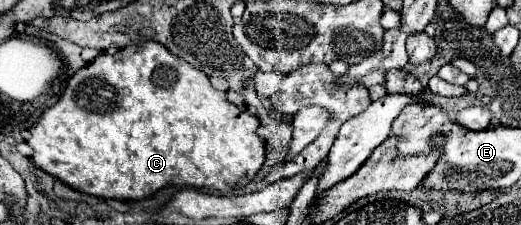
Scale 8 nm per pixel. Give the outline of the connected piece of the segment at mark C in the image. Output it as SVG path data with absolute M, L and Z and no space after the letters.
M146 41L124 47L114 55L102 53L76 71L66 83L58 103L46 109L40 121L30 129L28 145L34 149L34 165L72 189L94 197L136 201L154 195L166 185L206 187L230 193L250 183L266 157L264 143L256 133L258 127L258 117L230 103L226 93L216 91L200 69L184 63L184 59L172 55L164 45Z

